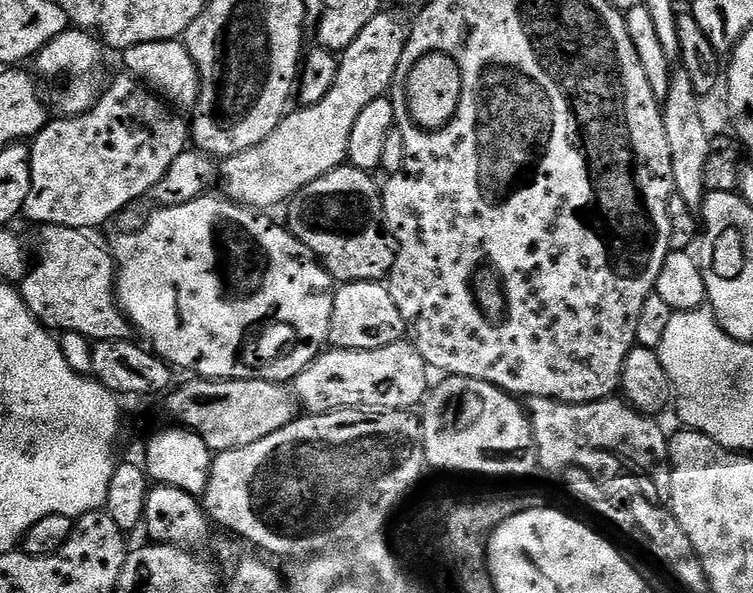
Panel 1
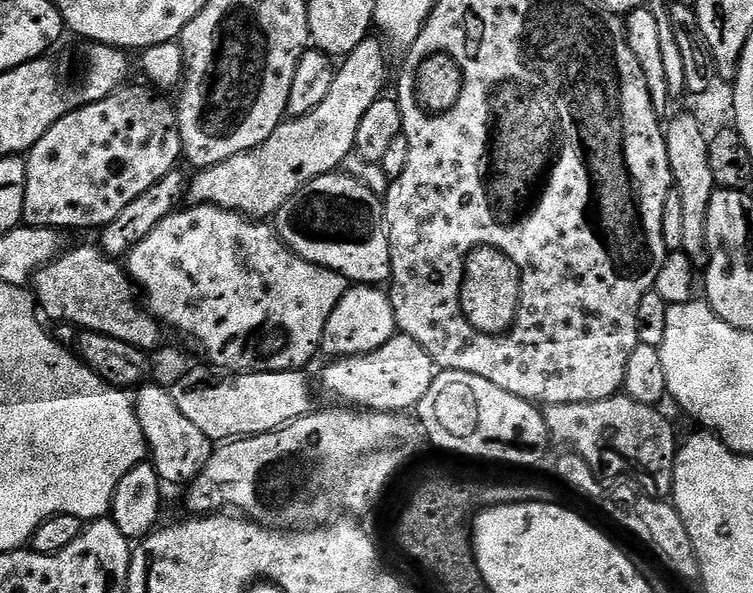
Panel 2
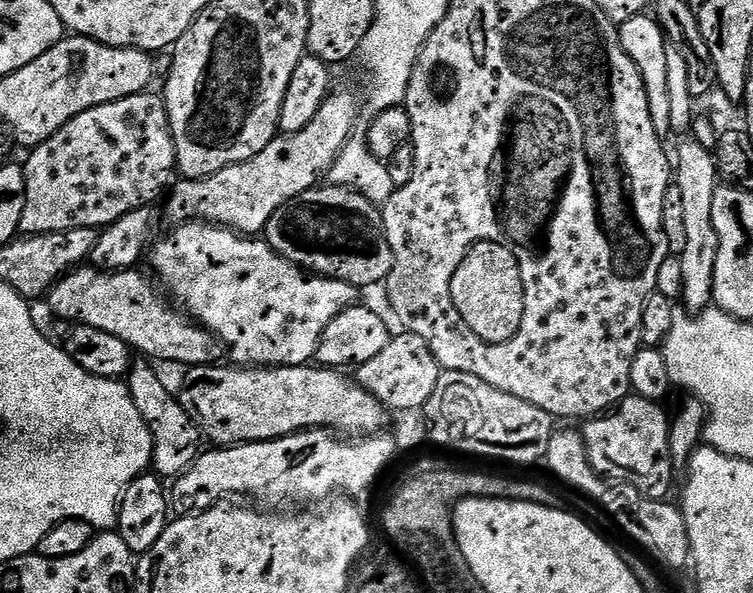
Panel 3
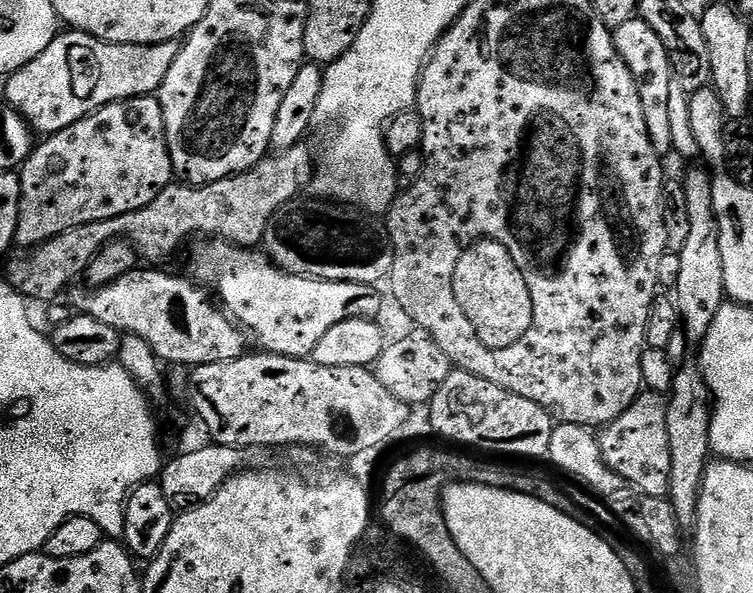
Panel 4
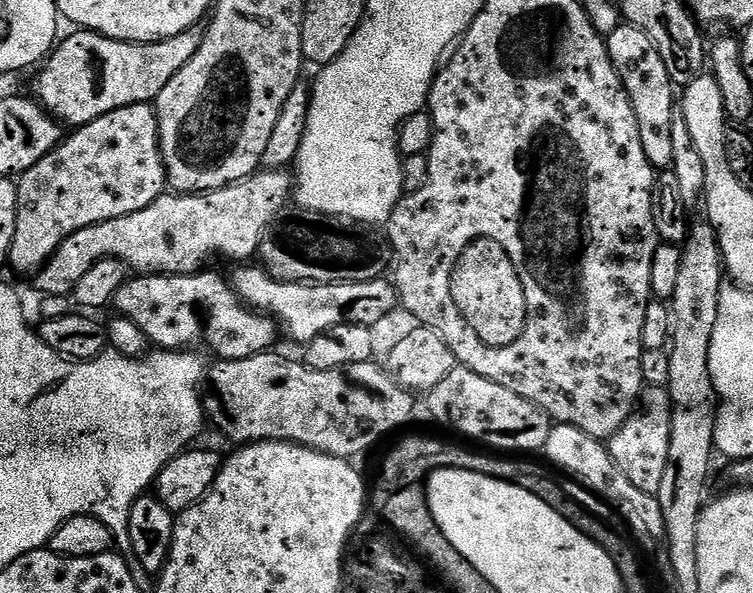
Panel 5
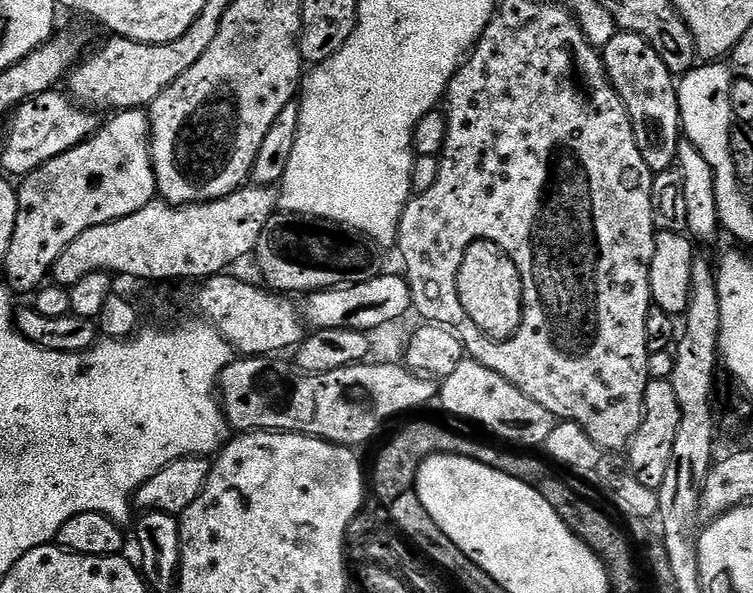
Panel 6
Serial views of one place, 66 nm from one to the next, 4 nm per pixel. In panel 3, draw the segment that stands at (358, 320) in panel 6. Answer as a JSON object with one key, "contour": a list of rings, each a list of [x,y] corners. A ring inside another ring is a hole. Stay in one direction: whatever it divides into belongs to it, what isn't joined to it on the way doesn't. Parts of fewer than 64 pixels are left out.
{"contour":[[[189,222],[171,230],[173,232],[165,240],[157,239],[151,245],[152,268],[160,275],[159,283],[175,303],[212,332],[226,349],[227,355],[228,352],[232,355],[233,365],[257,368],[307,365],[316,360],[316,351],[326,326],[334,322],[338,314],[357,303],[357,285],[309,274],[284,256],[279,256],[268,245],[267,239],[253,238],[230,228],[221,228],[219,224],[203,222]]]}

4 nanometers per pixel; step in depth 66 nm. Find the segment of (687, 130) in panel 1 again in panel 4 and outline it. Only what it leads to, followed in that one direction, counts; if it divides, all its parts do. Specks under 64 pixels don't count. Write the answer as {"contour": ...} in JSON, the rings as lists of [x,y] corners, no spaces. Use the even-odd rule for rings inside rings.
{"contour":[[[699,167],[690,169],[682,176],[686,190],[686,218],[690,218],[690,234],[686,237],[686,246],[678,250],[680,261],[678,278],[674,285],[674,299],[683,335],[685,332],[695,342],[703,341],[714,322],[714,314],[718,314],[720,307],[726,303],[722,278],[722,246],[711,194],[712,172],[707,167]]]}

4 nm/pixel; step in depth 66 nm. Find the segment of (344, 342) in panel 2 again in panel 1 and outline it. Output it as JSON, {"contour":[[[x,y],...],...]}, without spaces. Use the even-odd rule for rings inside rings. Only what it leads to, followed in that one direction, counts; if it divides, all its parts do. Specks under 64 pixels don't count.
{"contour":[[[363,280],[357,284],[344,282],[335,289],[336,297],[330,314],[328,344],[333,348],[378,350],[405,339],[405,326],[398,307],[383,283]]]}

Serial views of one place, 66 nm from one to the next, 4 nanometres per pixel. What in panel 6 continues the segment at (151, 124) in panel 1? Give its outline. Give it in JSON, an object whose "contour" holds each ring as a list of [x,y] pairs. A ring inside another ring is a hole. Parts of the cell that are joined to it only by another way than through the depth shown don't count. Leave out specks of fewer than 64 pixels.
{"contour":[[[129,108],[115,113],[113,120],[99,125],[89,140],[83,140],[74,150],[50,158],[38,170],[19,181],[16,197],[18,198],[18,218],[14,222],[14,234],[10,238],[10,250],[6,250],[6,262],[2,272],[8,281],[7,287],[13,293],[35,293],[49,279],[58,254],[90,226],[102,226],[111,220],[126,218],[134,210],[142,210],[150,201],[157,199],[156,175],[152,165],[152,127],[147,111]]]}

